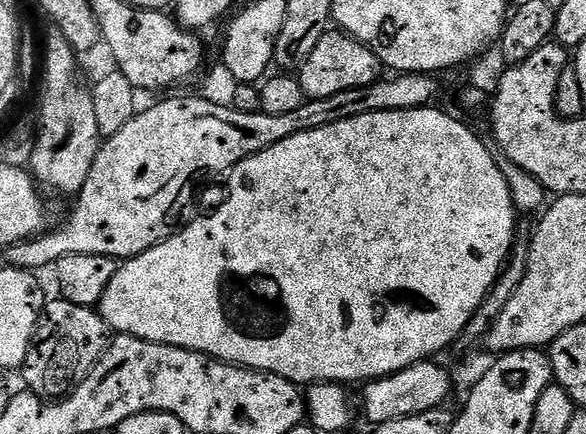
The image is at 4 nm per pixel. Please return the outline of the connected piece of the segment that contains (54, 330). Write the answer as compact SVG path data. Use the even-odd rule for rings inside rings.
M63 299L49 300L40 314L40 324L32 337L30 351L22 366L24 381L29 390L41 399L63 399L77 389L100 361L110 344L108 324L95 308Z

